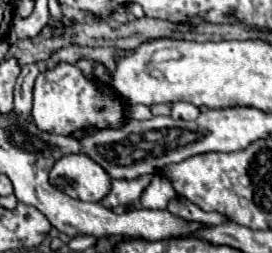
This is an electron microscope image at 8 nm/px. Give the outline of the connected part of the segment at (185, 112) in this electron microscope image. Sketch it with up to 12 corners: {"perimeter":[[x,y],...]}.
{"perimeter":[[174,103],[172,117],[190,121],[200,115],[192,103]]}

